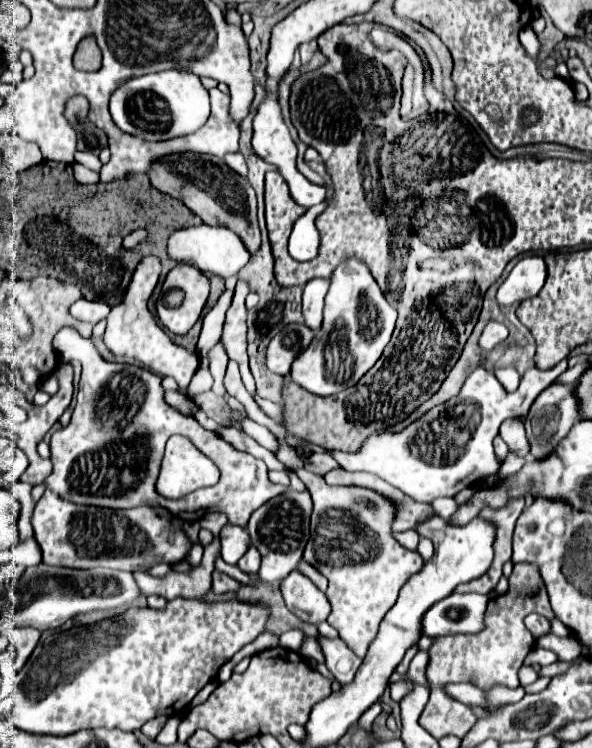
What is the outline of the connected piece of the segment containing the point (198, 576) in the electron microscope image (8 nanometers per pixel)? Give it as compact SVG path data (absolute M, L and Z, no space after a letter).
M216 536L212 544L206 546L202 564L198 568L192 568L190 574L170 572L166 578L154 578L148 572L134 572L134 576L144 594L160 594L166 600L172 598L204 600L204 596L212 590L212 572L218 556L220 556L220 538Z

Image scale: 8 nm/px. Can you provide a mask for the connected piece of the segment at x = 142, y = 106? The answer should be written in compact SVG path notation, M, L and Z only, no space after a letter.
M168 70L132 78L110 96L110 114L114 124L132 136L152 142L188 136L200 130L210 114L210 94L200 78L184 70Z

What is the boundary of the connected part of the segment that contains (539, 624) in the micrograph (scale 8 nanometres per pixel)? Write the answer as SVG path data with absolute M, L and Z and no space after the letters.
M528 614L528 616L524 618L524 624L526 624L526 628L534 634L534 638L540 638L542 634L548 634L548 632L550 632L550 622L548 622L548 618L544 618L544 616L540 616L540 614Z

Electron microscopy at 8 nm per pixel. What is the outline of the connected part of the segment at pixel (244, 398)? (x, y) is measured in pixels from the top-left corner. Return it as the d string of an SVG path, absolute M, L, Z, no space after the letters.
M232 360L228 362L228 370L226 370L224 386L226 386L228 394L234 396L236 400L240 400L240 402L244 402L244 404L250 400L250 396L248 396L248 392L246 392L246 388L244 388L244 382L242 382L242 378L240 378L238 362L232 362Z

